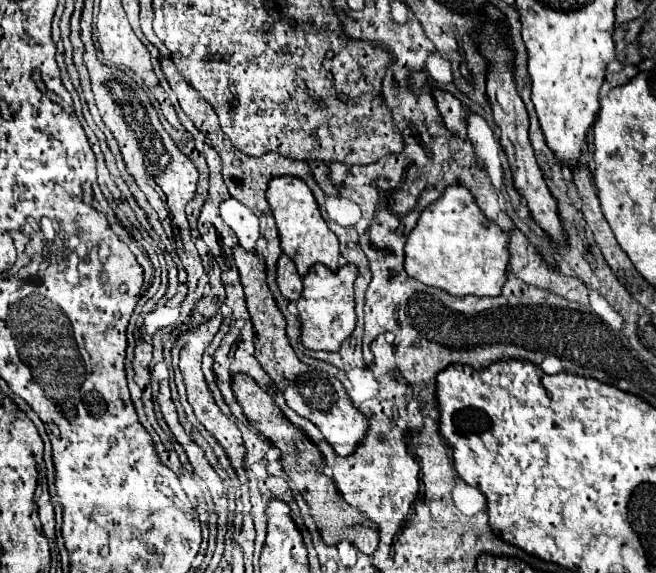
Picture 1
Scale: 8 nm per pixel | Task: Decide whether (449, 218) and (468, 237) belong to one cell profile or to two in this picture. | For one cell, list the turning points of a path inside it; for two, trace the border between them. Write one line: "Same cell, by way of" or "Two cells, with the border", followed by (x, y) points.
Same cell, by way of (467, 219)

